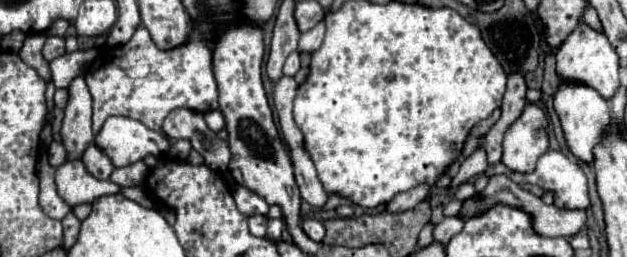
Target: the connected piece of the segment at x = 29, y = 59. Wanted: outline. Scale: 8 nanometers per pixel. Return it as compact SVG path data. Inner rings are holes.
M29 34L25 38L25 42L23 42L23 48L19 50L19 58L25 64L29 64L35 70L39 70L41 72L41 78L49 80L51 78L51 72L49 72L49 66L47 66L49 62L45 62L45 58L41 56L41 48L45 44L45 38L47 38L45 34Z

